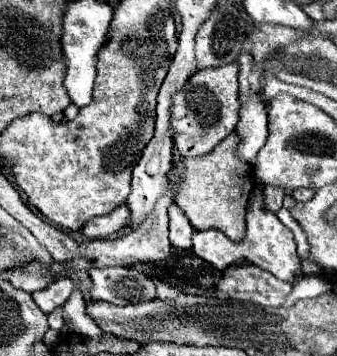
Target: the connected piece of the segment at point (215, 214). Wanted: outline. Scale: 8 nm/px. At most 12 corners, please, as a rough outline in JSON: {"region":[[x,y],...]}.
{"region":[[231,133],[183,159],[173,203],[195,229],[245,235],[253,167]]}

